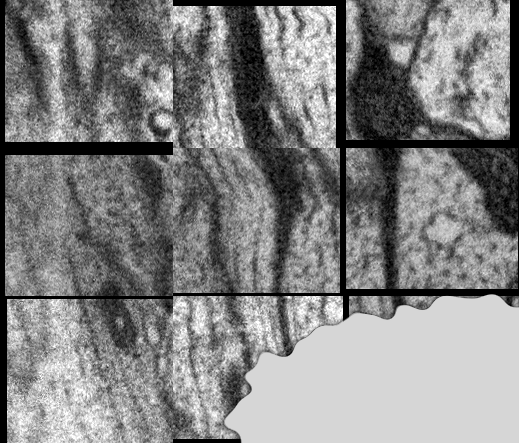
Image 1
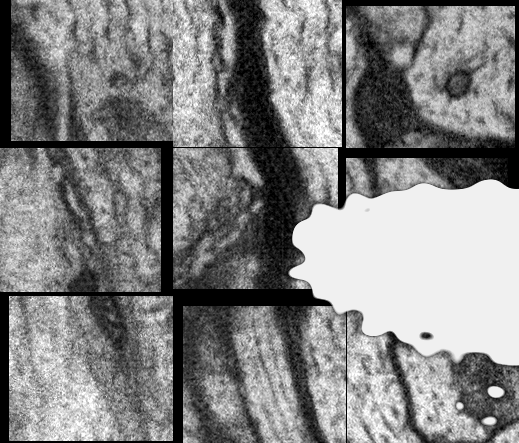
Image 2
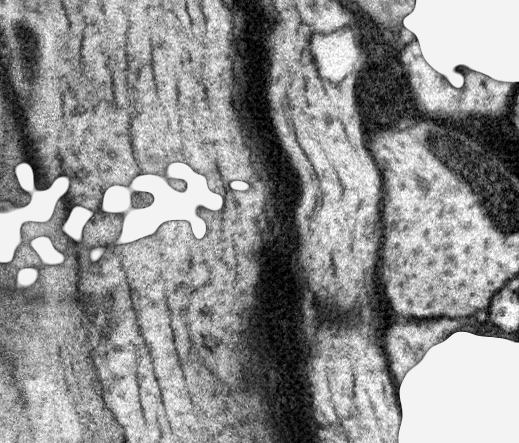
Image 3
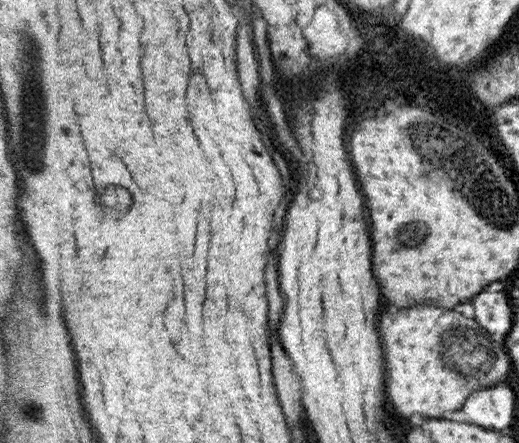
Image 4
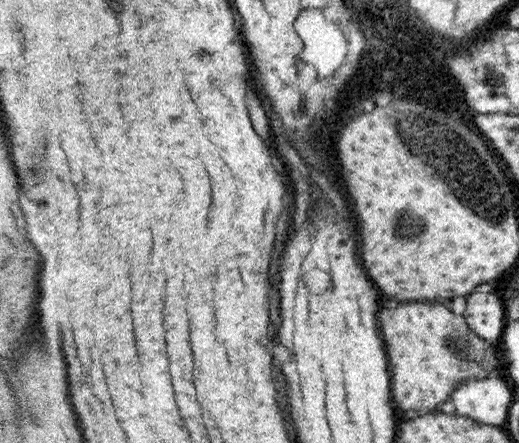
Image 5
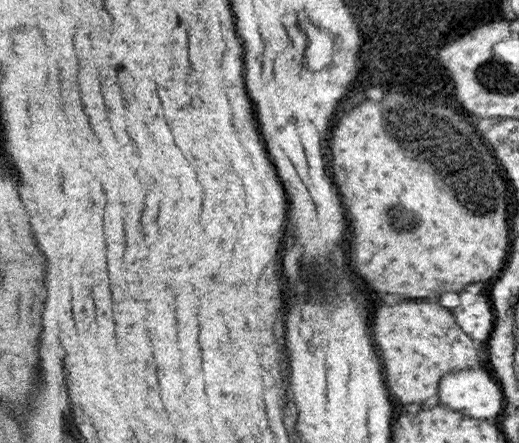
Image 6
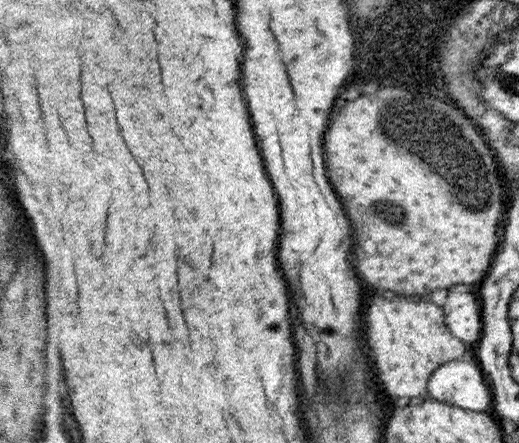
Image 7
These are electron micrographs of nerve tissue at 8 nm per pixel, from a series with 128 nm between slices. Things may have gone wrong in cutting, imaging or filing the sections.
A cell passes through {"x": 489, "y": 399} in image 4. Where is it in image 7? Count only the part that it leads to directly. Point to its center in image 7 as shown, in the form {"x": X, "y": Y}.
{"x": 460, "y": 383}

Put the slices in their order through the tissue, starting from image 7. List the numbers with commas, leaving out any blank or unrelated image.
7, 6, 5, 4, 3, 2, 1

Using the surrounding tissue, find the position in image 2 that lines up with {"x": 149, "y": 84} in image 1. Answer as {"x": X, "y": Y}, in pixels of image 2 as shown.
{"x": 154, "y": 83}

